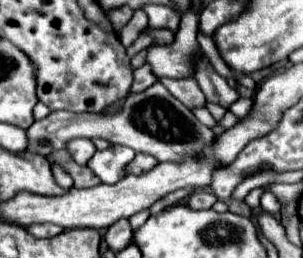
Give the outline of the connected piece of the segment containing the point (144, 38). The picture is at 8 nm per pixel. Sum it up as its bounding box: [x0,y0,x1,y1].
[127,35,153,57]

